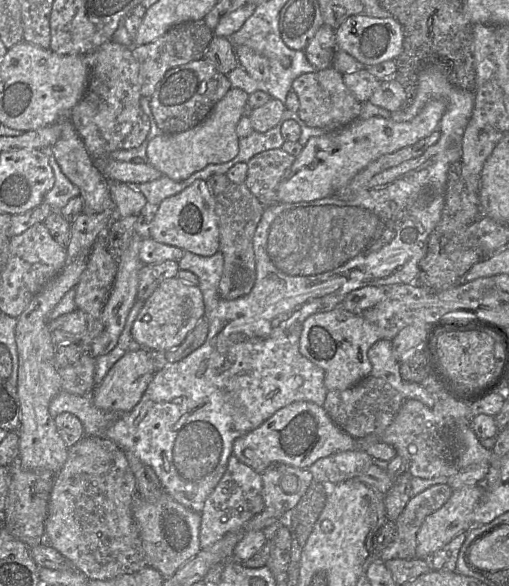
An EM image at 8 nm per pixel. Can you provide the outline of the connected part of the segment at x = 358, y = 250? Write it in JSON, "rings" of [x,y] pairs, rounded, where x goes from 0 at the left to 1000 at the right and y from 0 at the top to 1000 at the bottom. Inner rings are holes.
{"rings":[[[888,147],[888,150],[876,154],[874,171],[878,181],[859,218],[864,227],[861,242],[833,256],[825,266],[794,275],[733,300],[695,340],[676,343],[660,336],[640,336],[585,346],[544,346],[521,353],[497,401],[503,480],[499,490],[485,503],[454,514],[432,509],[428,491],[440,452],[440,440],[434,430],[428,428],[417,437],[399,439],[361,428],[358,440],[350,445],[350,454],[356,461],[381,466],[391,476],[389,490],[397,498],[401,512],[401,541],[409,546],[405,580],[391,594],[354,616],[330,621],[308,633],[277,683],[255,703],[242,708],[214,705],[185,691],[181,672],[155,676],[118,667],[98,686],[98,710],[110,713],[116,706],[139,705],[159,718],[167,744],[214,749],[234,759],[244,770],[263,773],[281,790],[299,797],[324,841],[360,863],[393,875],[403,853],[422,834],[446,799],[448,783],[456,776],[458,756],[466,747],[503,732],[546,700],[572,688],[603,684],[635,693],[644,671],[637,657],[637,631],[599,611],[587,599],[587,582],[597,548],[615,536],[644,532],[662,526],[670,520],[682,502],[705,491],[811,485],[821,476],[821,451],[837,432],[843,403],[866,372],[874,345],[880,288],[886,280],[906,276],[908,237],[929,191],[933,157]]]}

